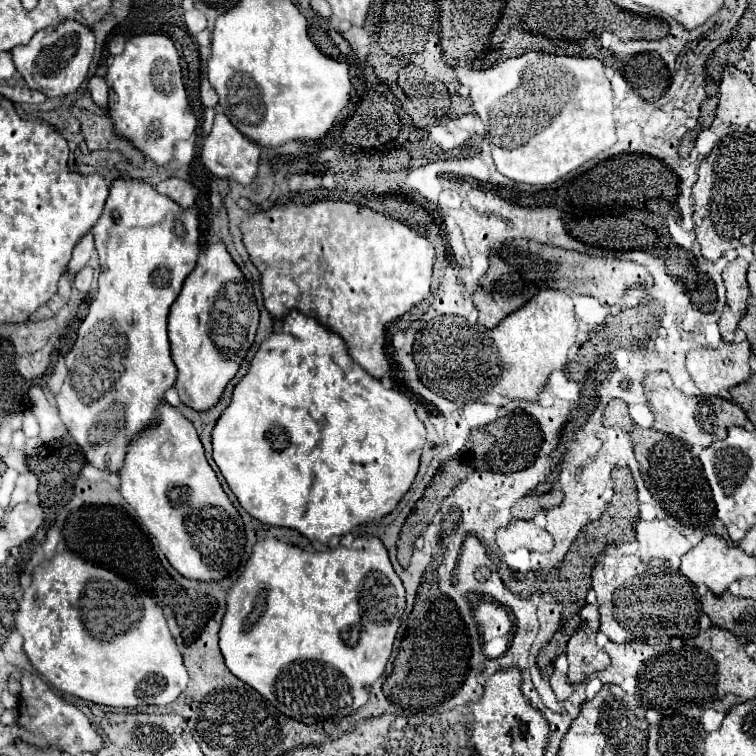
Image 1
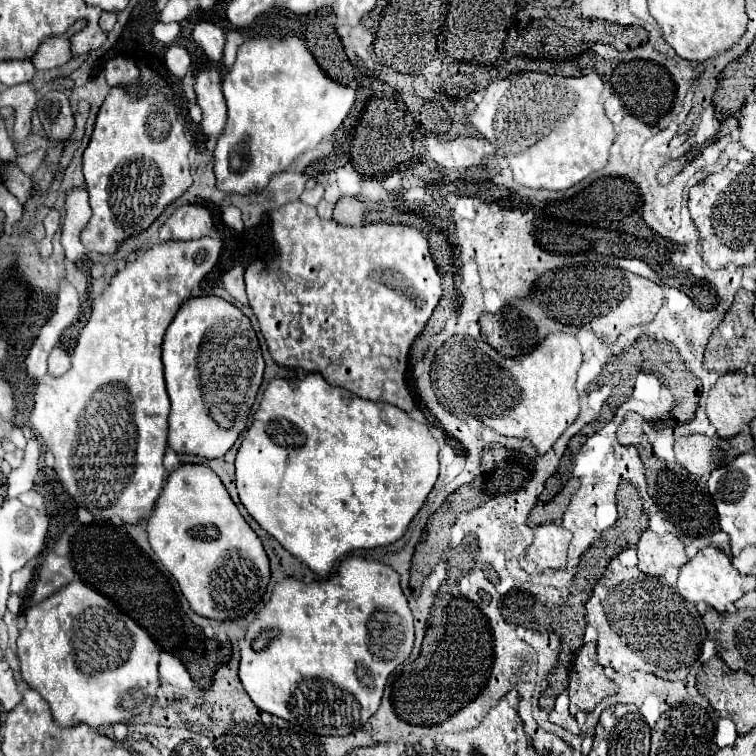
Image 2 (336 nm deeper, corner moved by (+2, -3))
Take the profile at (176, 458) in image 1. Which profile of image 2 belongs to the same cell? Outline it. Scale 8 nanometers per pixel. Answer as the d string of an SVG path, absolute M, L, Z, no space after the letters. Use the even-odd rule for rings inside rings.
M182 465L168 475L148 521L148 537L194 613L230 621L242 619L262 603L270 581L268 555L210 467Z

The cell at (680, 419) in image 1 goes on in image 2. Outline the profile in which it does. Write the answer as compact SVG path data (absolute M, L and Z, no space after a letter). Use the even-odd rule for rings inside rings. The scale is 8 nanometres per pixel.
M740 433L734 439L720 439L720 437L706 437L706 435L692 435L692 437L678 437L674 443L676 461L690 471L692 475L710 475L714 469L728 465L738 455L752 451L754 441L752 437Z

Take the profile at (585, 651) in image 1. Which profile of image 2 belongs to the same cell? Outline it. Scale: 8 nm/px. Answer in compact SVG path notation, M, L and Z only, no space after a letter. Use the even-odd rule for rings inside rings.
M596 643L584 645L576 657L576 665L568 683L572 717L578 711L592 713L604 697L614 693L618 693L618 685L604 675L600 663L596 661Z

